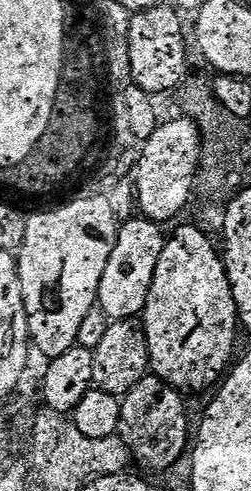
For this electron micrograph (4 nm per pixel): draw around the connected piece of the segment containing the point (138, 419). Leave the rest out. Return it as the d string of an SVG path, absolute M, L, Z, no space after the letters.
M150 373L121 399L121 420L117 434L127 445L130 456L136 462L138 459L149 471L166 473L190 446L189 415L181 398L183 395L180 390Z

